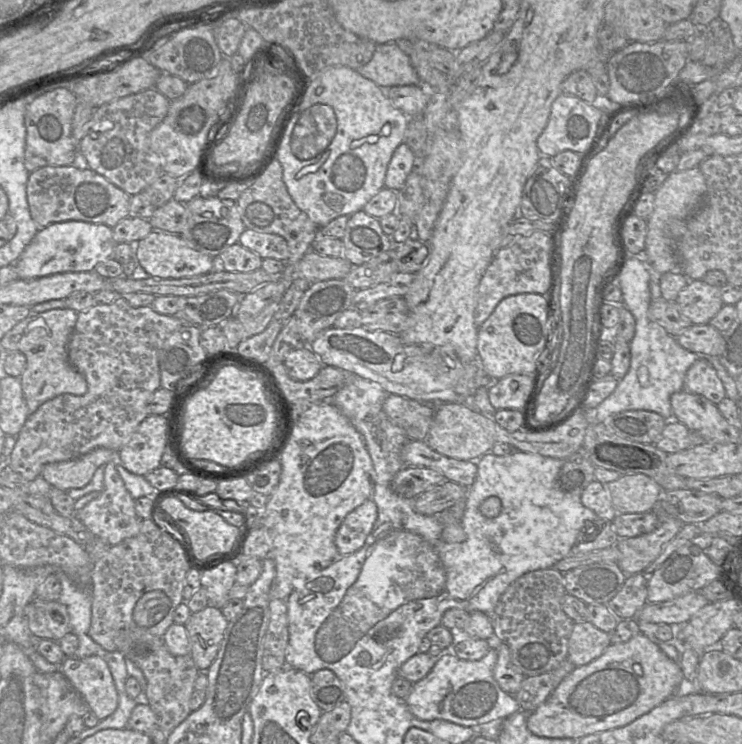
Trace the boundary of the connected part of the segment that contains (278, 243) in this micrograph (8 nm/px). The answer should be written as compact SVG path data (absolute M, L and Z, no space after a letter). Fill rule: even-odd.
M245 229L240 235L238 243L257 253L262 259L273 258L286 262L289 257L287 241L277 234L261 233Z

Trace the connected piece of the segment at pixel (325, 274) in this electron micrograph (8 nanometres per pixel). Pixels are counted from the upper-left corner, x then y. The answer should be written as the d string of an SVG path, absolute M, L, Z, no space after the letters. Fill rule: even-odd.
M309 250L295 265L295 277L303 278L310 284L331 279L344 279L351 271L353 265L345 257L323 256Z

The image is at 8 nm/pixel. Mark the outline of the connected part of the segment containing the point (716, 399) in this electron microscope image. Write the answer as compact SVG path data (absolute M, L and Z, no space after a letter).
M704 358L696 360L687 370L683 389L701 395L715 405L726 398L725 388L716 370Z

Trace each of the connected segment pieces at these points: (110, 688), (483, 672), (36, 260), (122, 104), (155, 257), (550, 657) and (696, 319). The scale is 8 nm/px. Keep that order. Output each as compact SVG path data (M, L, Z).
M96 655L82 659L66 657L60 671L81 694L99 721L116 710L118 693L110 669L103 659Z
M494 648L474 661L459 659L454 654L442 654L432 670L413 684L410 694L405 698L409 710L420 720L443 719L470 727L517 713L520 705L514 695L504 692L494 678L497 657L497 649Z
M68 220L40 228L14 263L21 279L32 279L63 272L93 271L98 263L112 258L116 242L107 225Z
M155 88L103 104L94 110L91 119L85 125L85 135L80 140L78 151L86 158L90 169L129 195L136 195L164 174L159 164L149 161L149 137L153 129L165 118L169 106L170 100Z
M153 230L145 238L131 244L135 245L135 255L139 264L151 277L164 279L188 278L207 274L218 267L218 259L193 249L177 234Z
M551 567L527 572L507 587L489 614L495 640L509 647L513 665L525 677L550 672L568 657L568 641L575 622L562 609L561 601L565 594L564 574L557 569Z
M689 280L675 301L681 314L693 325L709 324L709 321L724 306L720 287L703 280Z

